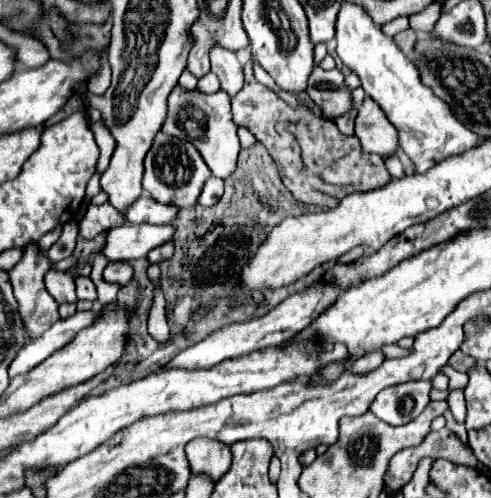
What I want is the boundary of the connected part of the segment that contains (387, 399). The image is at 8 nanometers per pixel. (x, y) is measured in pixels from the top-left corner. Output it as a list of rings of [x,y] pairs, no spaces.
[[[416,380],[416,384],[394,384],[376,396],[370,410],[380,420],[400,426],[414,420],[428,406],[430,390],[430,380]]]

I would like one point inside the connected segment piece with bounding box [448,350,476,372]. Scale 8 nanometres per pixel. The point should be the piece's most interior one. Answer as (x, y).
(460, 361)

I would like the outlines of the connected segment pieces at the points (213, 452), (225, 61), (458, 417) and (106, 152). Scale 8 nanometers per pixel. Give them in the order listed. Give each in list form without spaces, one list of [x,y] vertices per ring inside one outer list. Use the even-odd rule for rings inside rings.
[[[196,438],[186,446],[186,456],[190,462],[190,470],[196,476],[196,472],[204,472],[206,476],[212,476],[214,482],[218,482],[230,468],[230,448],[218,440],[210,438]]]
[[[214,46],[210,52],[210,62],[212,62],[212,72],[218,76],[222,84],[222,90],[226,90],[230,96],[240,92],[240,88],[244,86],[244,74],[236,54]]]
[[[452,390],[448,396],[448,406],[450,412],[454,414],[454,420],[458,424],[464,424],[464,416],[466,416],[466,404],[464,404],[464,394],[462,390]]]
[[[102,118],[92,124],[92,132],[94,132],[94,138],[96,138],[98,148],[100,148],[100,158],[98,158],[98,164],[96,164],[96,172],[102,174],[108,168],[110,158],[112,158],[112,154],[116,150],[116,140],[114,140],[110,128],[104,124]]]

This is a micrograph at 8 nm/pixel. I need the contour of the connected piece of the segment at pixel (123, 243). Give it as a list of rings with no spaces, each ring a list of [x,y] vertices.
[[[122,224],[108,230],[104,256],[108,260],[138,260],[146,254],[172,240],[174,226],[156,224]]]

